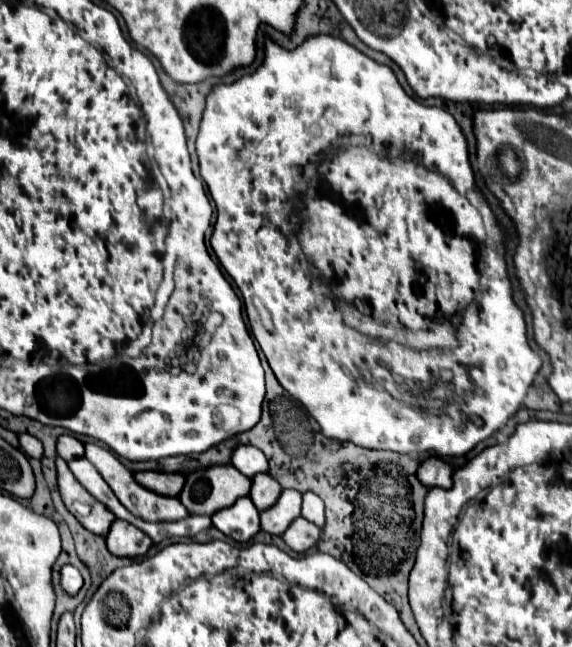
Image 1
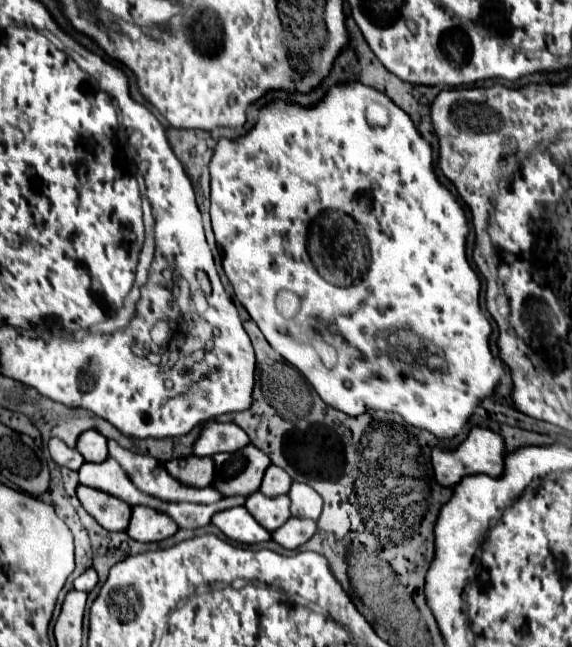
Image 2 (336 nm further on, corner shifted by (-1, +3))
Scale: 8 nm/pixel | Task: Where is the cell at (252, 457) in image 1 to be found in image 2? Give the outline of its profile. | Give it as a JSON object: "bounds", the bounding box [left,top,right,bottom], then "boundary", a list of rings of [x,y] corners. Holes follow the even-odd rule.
{"bounds":[194,421,250,457],"boundary":[[[210,421],[204,425],[198,443],[194,445],[194,455],[212,457],[216,453],[240,451],[250,445],[250,437],[234,423],[216,423]]]}

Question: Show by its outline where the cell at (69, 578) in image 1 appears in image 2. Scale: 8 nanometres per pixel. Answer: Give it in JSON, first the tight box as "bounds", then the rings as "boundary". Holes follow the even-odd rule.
{"bounds":[74,569,98,593],"boundary":[[[86,569],[76,581],[74,581],[74,589],[76,591],[86,591],[90,593],[98,583],[98,577],[96,577],[96,571],[94,569]]]}

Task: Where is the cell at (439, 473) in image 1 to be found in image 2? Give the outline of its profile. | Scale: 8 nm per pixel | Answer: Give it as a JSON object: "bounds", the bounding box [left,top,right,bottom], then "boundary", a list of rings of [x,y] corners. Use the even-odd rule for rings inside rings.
{"bounds":[432,427,504,487],"boundary":[[[474,427],[466,437],[466,441],[454,451],[442,451],[436,447],[432,451],[432,467],[434,467],[436,481],[444,487],[454,487],[462,477],[474,475],[474,473],[486,473],[490,477],[498,477],[504,469],[504,441],[498,433],[490,429]]]}

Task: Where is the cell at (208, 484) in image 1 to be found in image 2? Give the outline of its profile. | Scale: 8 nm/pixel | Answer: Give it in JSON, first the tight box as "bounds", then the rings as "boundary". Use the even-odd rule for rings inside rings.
{"bounds":[210,445,270,497],"boundary":[[[254,445],[236,453],[218,453],[212,459],[214,481],[210,487],[222,493],[224,497],[230,495],[246,497],[258,491],[264,471],[270,465],[270,459]]]}

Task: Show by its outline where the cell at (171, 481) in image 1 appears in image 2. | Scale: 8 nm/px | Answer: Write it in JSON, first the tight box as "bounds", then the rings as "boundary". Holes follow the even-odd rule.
{"bounds":[164,455,214,487],"boundary":[[[190,455],[186,459],[174,459],[164,467],[174,479],[190,487],[208,487],[210,475],[214,475],[214,461],[210,457]]]}

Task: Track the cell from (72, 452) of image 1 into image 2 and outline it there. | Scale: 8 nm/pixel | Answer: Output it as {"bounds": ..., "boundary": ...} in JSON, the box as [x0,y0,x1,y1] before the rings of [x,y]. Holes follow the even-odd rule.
{"bounds":[76,429,108,463],"boundary":[[[94,429],[84,431],[84,433],[78,437],[76,449],[80,451],[80,455],[82,455],[86,461],[92,461],[92,463],[102,463],[102,461],[108,457],[106,437],[102,437],[102,435],[100,435],[98,431],[94,431]]]}

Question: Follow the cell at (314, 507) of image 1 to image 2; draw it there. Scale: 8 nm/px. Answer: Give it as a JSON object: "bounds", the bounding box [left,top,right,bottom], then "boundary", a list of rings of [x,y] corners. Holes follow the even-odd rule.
{"bounds":[290,483,322,519],"boundary":[[[292,483],[290,489],[290,511],[294,517],[306,517],[306,519],[318,519],[322,513],[322,497],[306,483]]]}

